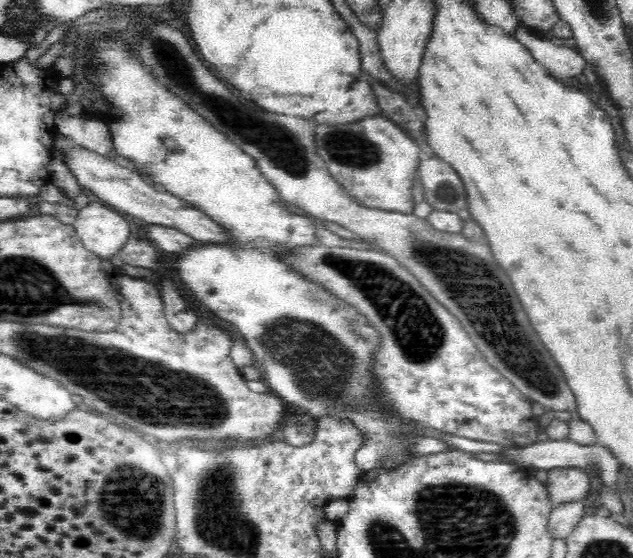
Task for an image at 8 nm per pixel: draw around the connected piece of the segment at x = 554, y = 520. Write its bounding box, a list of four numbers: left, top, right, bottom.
[548,500,584,539]

